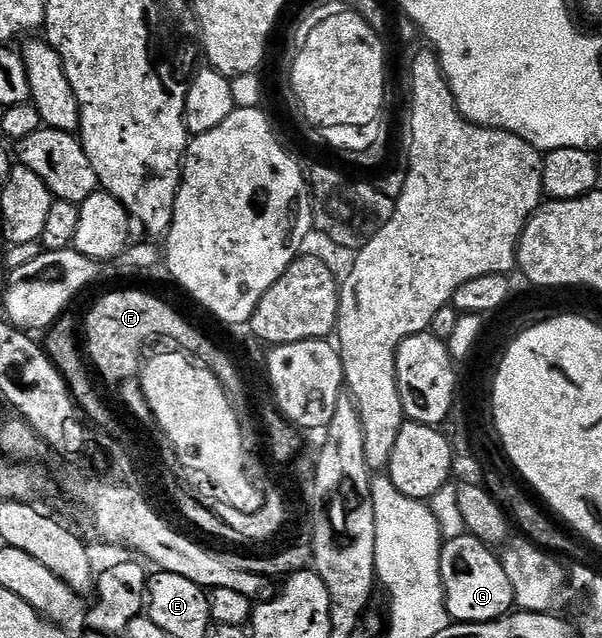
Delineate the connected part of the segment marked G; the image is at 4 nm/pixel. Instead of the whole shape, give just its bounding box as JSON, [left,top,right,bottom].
[441,533,516,622]

